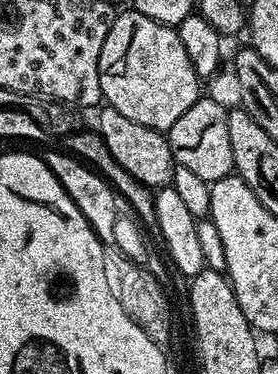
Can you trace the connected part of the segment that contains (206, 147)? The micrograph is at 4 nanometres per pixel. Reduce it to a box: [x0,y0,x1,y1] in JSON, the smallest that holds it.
[165,96,235,184]

